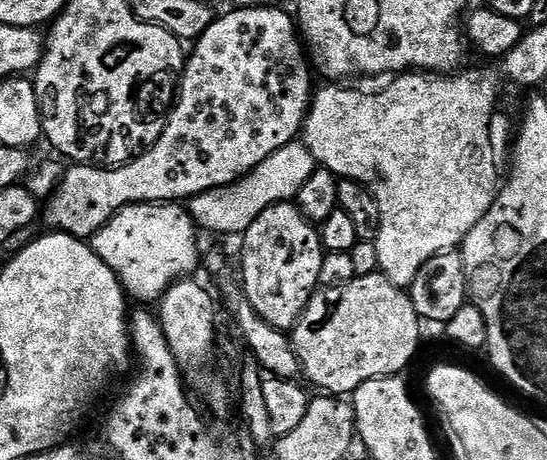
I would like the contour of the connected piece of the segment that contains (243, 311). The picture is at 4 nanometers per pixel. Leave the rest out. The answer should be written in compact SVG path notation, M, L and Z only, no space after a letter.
M206 251L203 256L203 268L206 268L211 275L217 279L216 291L219 293L221 291L220 299L223 301L225 299L225 304L229 307L229 312L233 315L234 320L237 322L237 332L239 335L245 339L245 344L249 349L247 349L248 355L251 355L257 359L259 366L261 367L262 373L268 374L270 377L276 378L278 380L297 380L298 377L302 375L301 364L297 360L297 356L293 352L293 346L290 337L286 335L284 331L275 326L271 326L267 322L263 322L263 318L259 318L259 314L255 310L255 306L251 306L251 302L247 298L244 287L241 282L241 277L239 275L238 269L224 256L221 252L208 252Z

